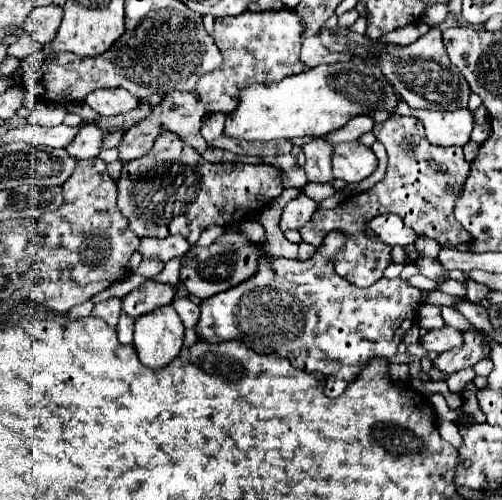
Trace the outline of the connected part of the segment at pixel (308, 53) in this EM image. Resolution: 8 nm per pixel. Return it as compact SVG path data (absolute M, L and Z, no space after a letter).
M318 34L312 38L304 40L302 46L302 62L308 66L316 66L316 64L334 64L334 62L348 62L352 58L352 54L344 54L344 52L330 52L322 46L322 42L318 40Z

